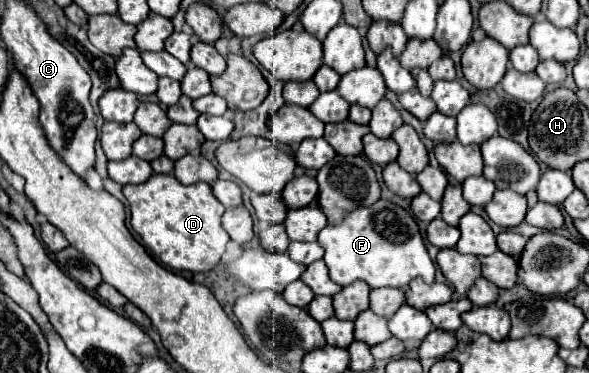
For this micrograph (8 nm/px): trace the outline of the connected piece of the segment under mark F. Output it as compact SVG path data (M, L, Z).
M378 200L370 208L358 208L350 212L338 226L322 228L318 242L326 250L324 262L330 270L330 278L340 286L364 280L370 288L402 288L418 276L426 284L434 282L436 268L428 256L418 224L410 212L388 200Z

